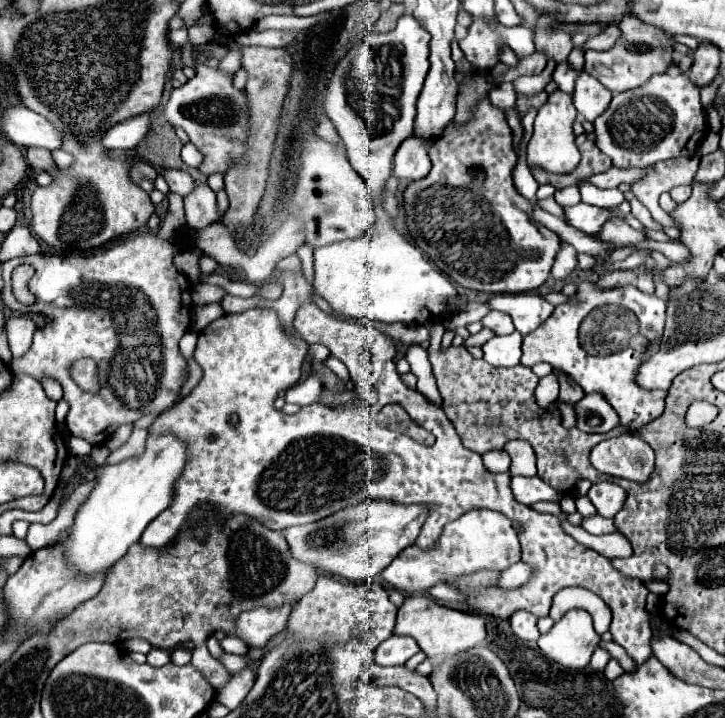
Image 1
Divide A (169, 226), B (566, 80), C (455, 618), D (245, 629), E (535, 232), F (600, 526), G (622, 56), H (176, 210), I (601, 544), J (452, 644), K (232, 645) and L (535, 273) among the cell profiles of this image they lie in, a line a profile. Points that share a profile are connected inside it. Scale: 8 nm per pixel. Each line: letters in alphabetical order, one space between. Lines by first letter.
A H
B
C J
D
E L
F
G
I
K

